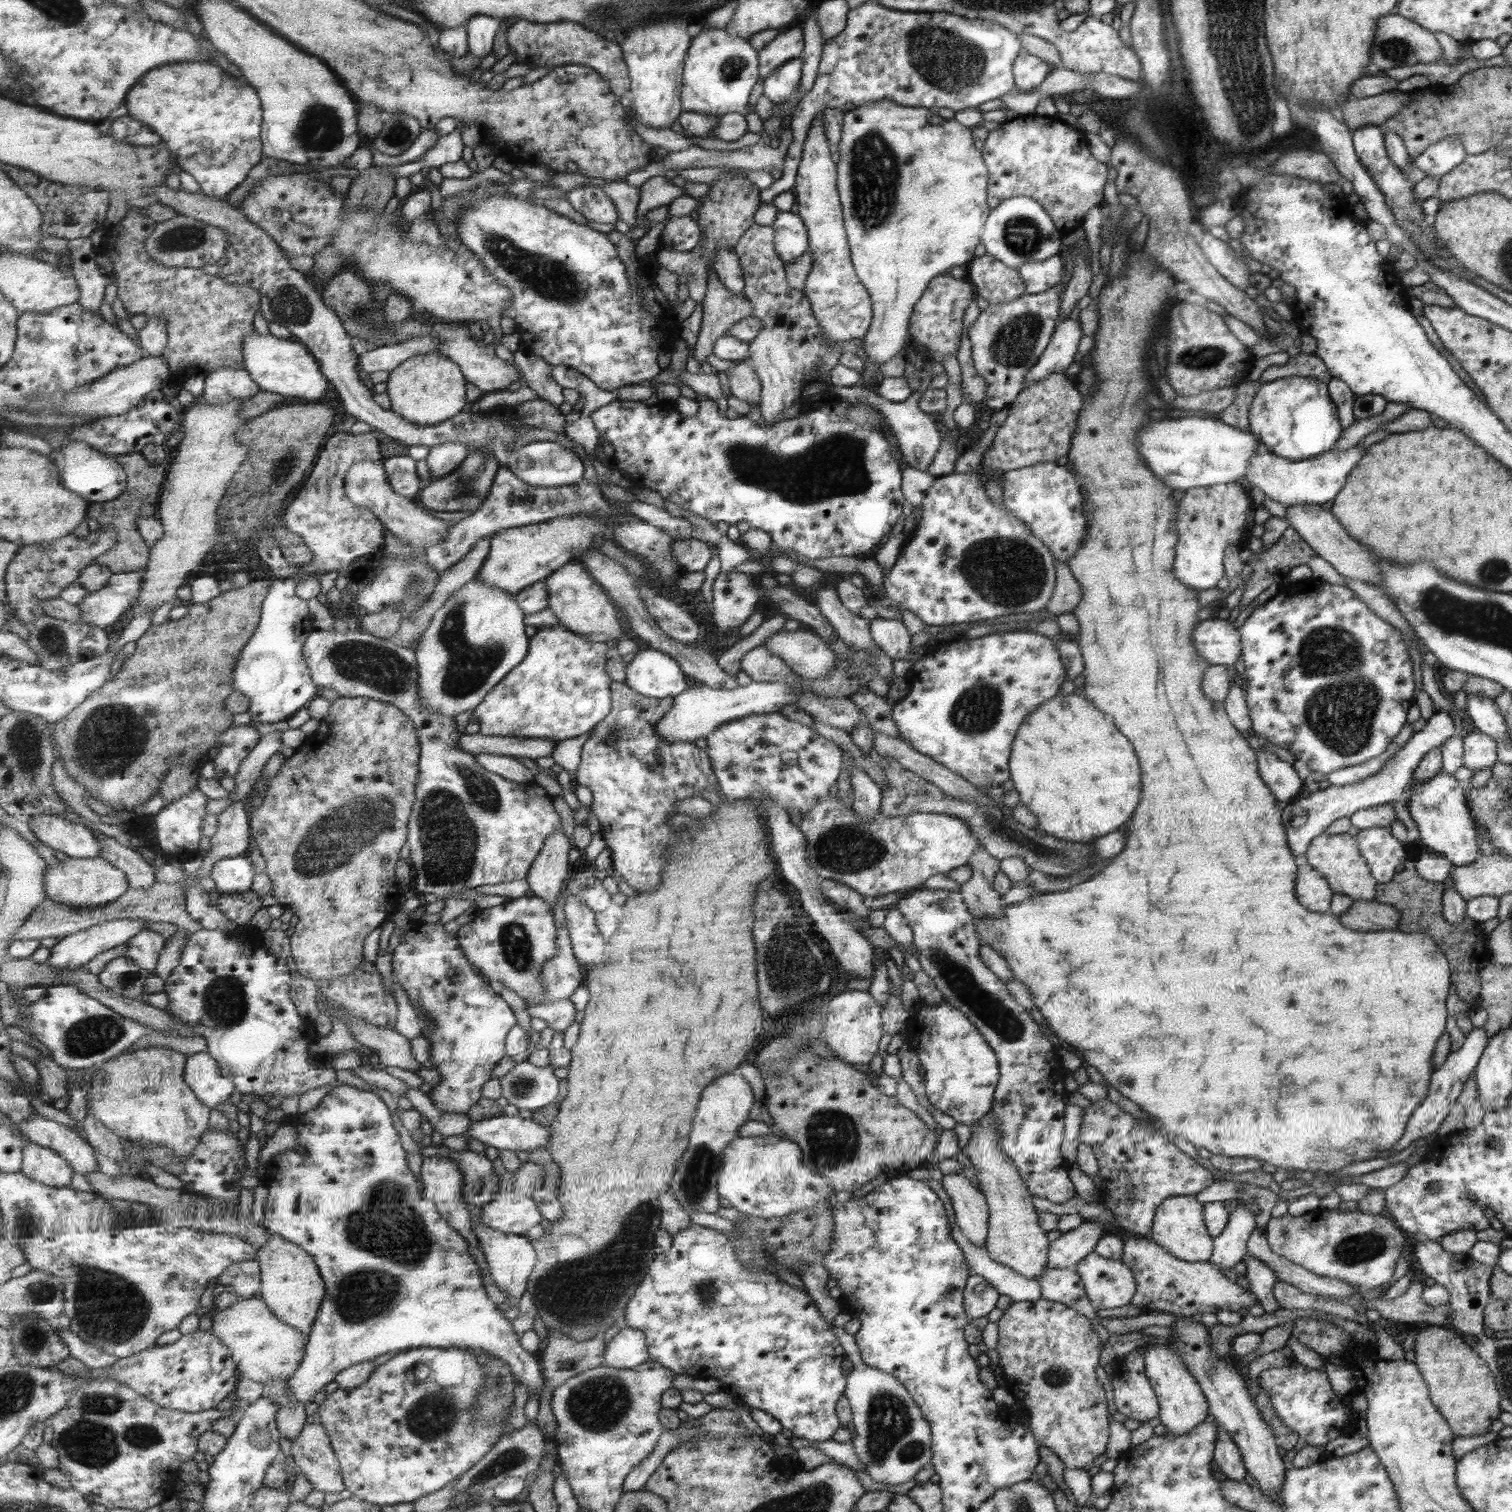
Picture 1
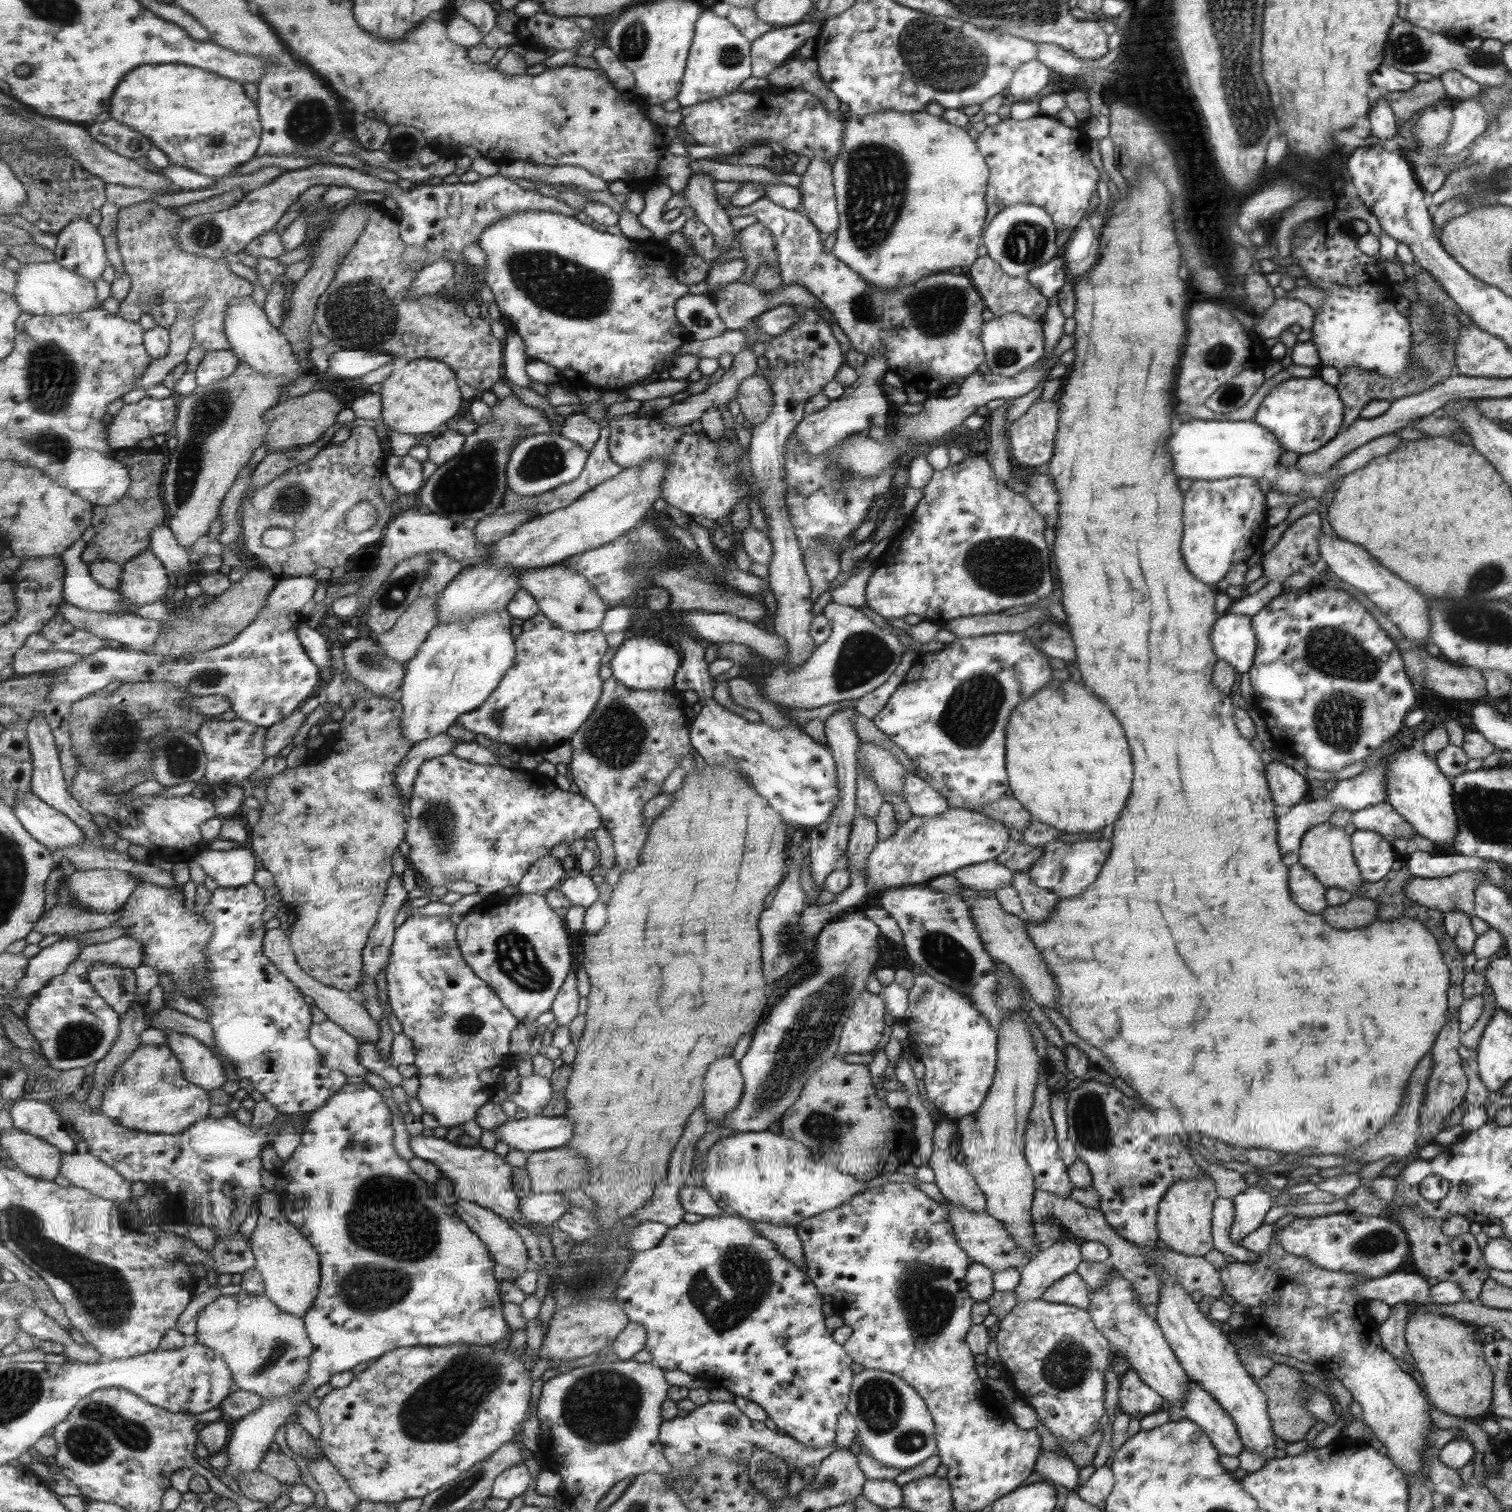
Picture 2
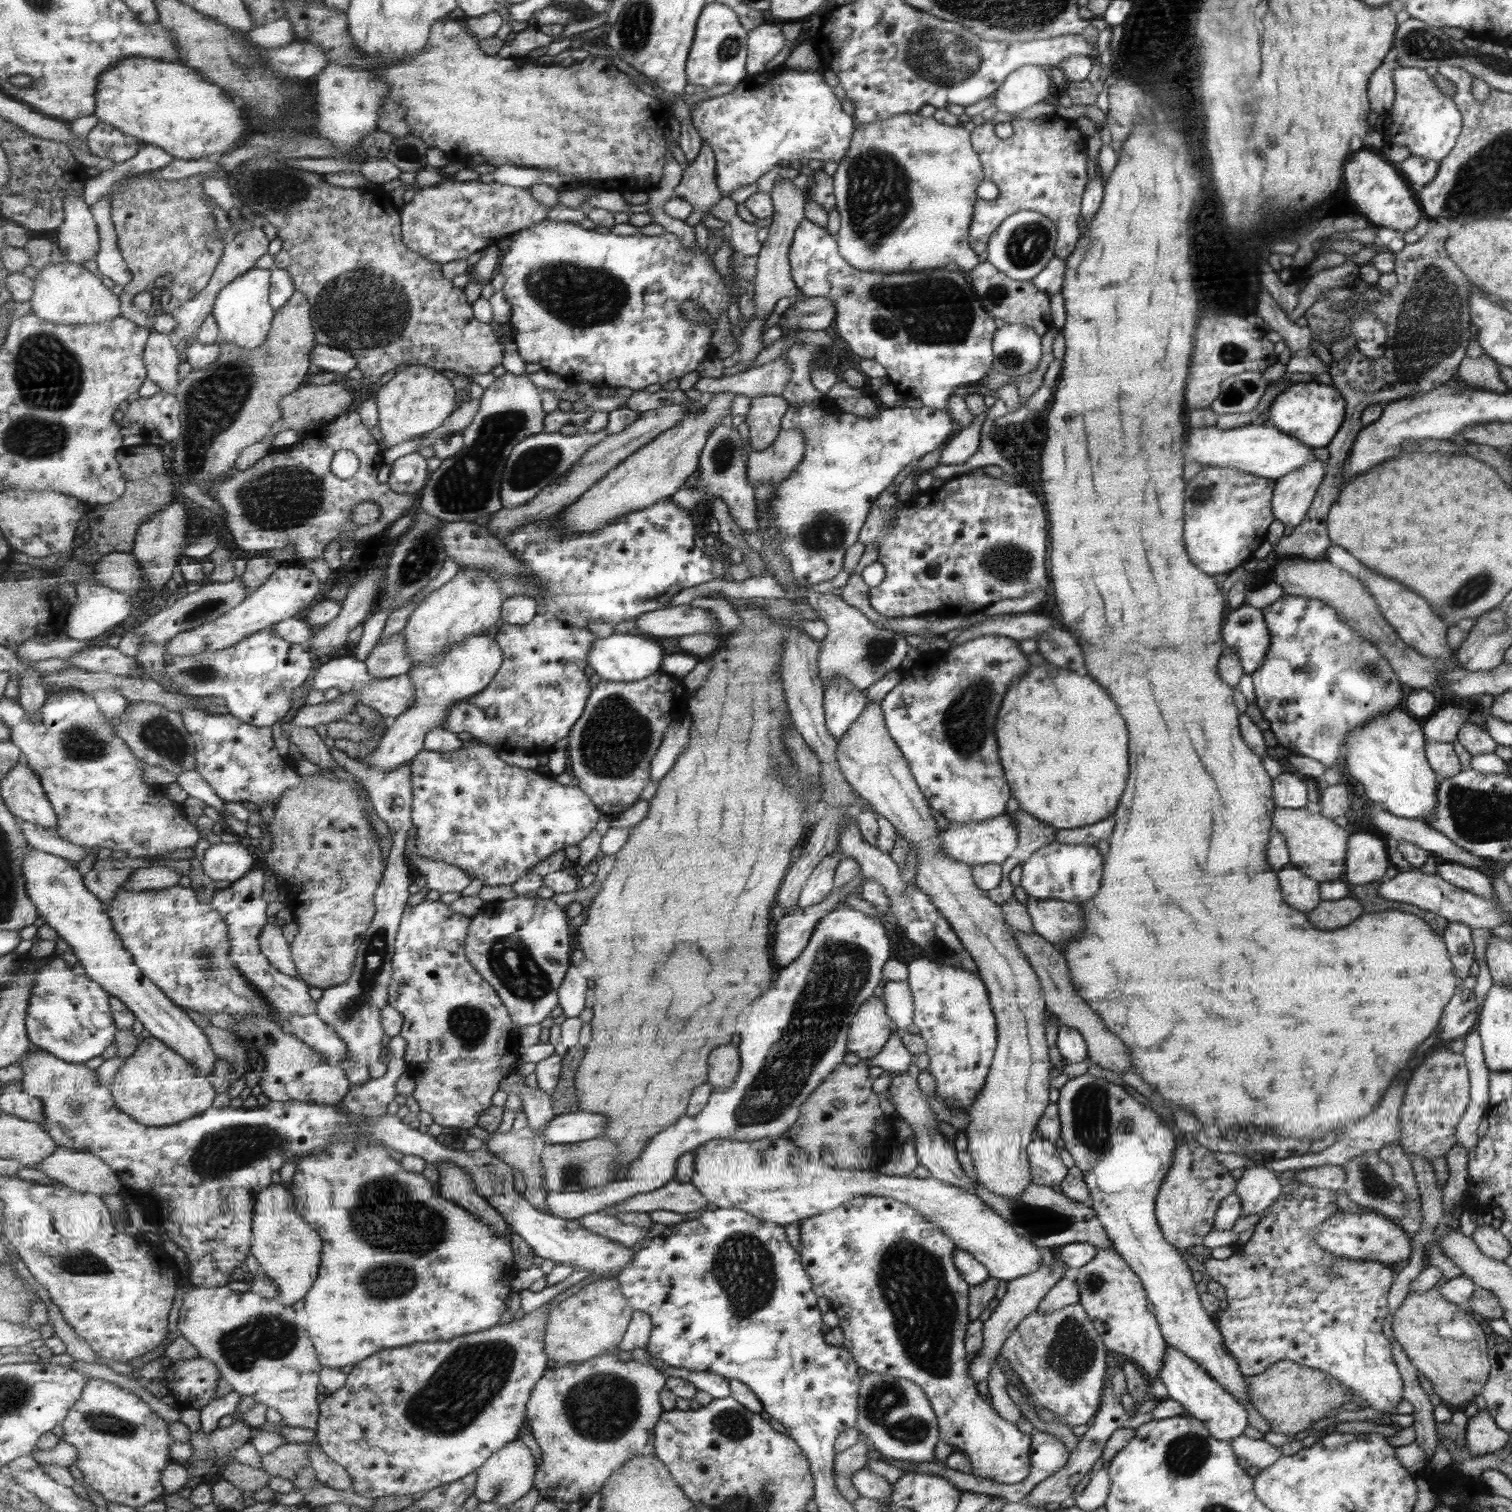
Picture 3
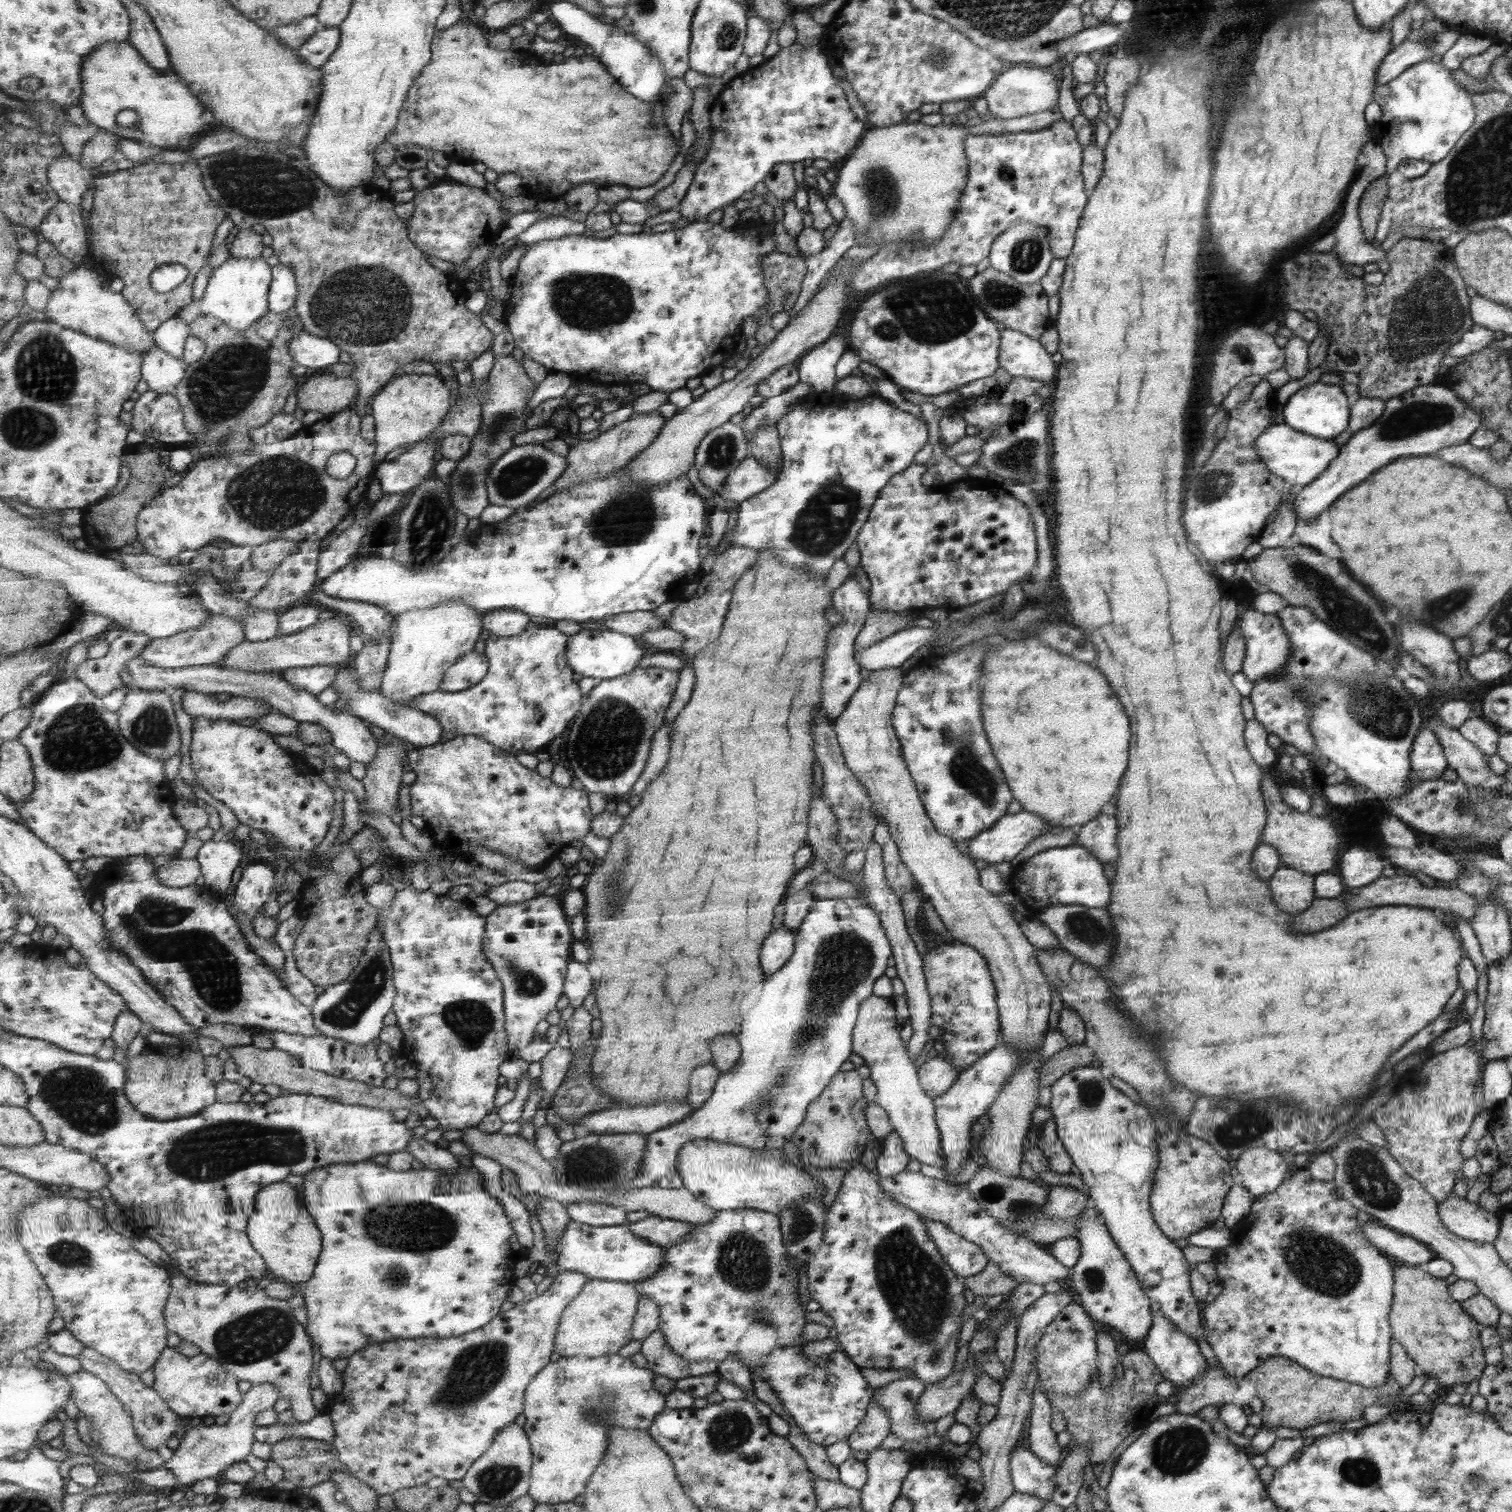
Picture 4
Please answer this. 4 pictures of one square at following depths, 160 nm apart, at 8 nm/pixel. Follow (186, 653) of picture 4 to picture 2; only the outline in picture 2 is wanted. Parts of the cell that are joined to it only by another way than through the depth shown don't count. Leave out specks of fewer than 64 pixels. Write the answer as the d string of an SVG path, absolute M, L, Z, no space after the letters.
M310 576L279 579L268 594L268 604L261 613L265 610L273 614L303 610L303 606L313 600L317 583L319 580Z

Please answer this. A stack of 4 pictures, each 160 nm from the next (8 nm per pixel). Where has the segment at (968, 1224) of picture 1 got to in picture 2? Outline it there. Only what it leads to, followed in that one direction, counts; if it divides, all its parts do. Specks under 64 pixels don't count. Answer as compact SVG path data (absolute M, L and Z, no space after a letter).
M949 1150L933 1152L928 1166L933 1170L933 1184L946 1201L970 1211L986 1208L986 1195L979 1190L973 1174L957 1163Z

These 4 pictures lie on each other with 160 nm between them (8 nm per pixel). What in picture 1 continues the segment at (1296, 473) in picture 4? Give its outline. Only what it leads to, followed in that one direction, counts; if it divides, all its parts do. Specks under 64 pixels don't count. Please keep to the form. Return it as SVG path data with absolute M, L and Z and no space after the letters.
M1182 417L1175 420L1151 422L1139 434L1139 454L1163 478L1171 490L1185 491L1201 487L1227 484L1246 476L1250 458L1263 451L1263 444L1249 432L1227 426L1219 420Z

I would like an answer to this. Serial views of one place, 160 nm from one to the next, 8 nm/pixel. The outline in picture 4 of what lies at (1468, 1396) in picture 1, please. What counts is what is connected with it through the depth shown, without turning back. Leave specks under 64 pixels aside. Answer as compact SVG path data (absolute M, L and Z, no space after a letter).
M1394 1266L1394 1304L1390 1312L1391 1337L1405 1350L1419 1372L1433 1375L1447 1393L1453 1386L1467 1386L1483 1368L1479 1324L1450 1295L1445 1279L1431 1276L1423 1267Z

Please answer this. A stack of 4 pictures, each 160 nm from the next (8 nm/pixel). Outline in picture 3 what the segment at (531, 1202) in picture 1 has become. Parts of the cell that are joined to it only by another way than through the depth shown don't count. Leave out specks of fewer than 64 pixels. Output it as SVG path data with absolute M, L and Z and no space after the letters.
M837 904L829 914L817 921L804 949L787 965L777 972L775 986L756 998L751 1004L751 1022L747 1030L739 1034L738 1057L741 1066L733 1084L722 1089L714 1088L707 1097L705 1106L695 1116L683 1117L663 1134L655 1134L646 1142L639 1158L630 1166L629 1178L618 1185L614 1181L582 1190L581 1192L548 1192L550 1214L579 1221L588 1214L605 1211L624 1200L641 1193L657 1190L674 1178L678 1158L696 1149L705 1142L721 1140L755 1141L761 1138L779 1138L791 1125L798 1121L801 1106L807 1097L818 1088L838 1065L842 1064L846 1052L846 1038L850 1022L866 998L873 994L881 980L881 966L889 958L889 940L885 928L879 921L862 914L861 911Z

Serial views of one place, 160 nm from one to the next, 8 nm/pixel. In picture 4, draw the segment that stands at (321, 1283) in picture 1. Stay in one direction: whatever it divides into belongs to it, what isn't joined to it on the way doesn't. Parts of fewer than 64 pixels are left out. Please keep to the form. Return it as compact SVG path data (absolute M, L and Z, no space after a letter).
M278 1182L259 1191L256 1211L248 1224L248 1234L255 1250L265 1259L268 1270L276 1279L304 1285L314 1277L323 1252L324 1236L315 1217L305 1206L301 1206L299 1190L292 1184Z

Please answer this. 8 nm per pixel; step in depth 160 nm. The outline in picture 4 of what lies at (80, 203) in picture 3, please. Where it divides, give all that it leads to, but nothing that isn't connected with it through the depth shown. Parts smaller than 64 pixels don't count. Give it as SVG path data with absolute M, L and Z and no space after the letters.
M66 152L58 157L49 170L51 186L61 199L76 205L89 190L91 180L99 177L104 167L87 169Z

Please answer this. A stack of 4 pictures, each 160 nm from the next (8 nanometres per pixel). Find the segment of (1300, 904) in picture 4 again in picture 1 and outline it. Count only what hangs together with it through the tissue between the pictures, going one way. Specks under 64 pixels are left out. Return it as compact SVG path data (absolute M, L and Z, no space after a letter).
M1305 862L1298 865L1295 894L1299 894L1299 902L1303 902L1303 907L1307 910L1326 913L1330 909L1333 891L1324 876Z

